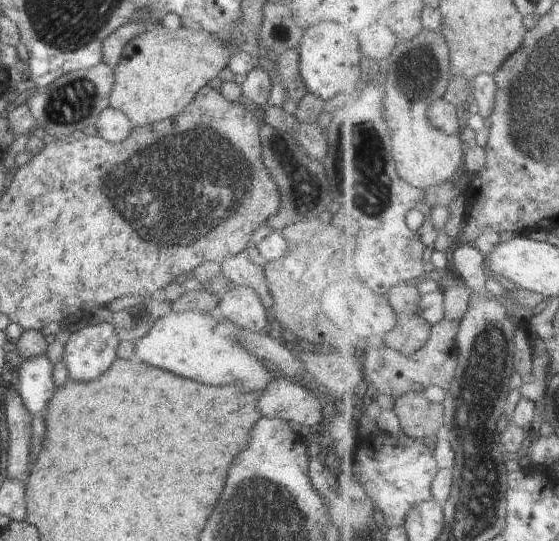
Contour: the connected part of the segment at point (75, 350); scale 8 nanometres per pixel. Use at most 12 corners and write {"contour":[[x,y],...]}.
{"contour":[[110,323],[86,325],[64,348],[74,381],[94,381],[117,359]]}

